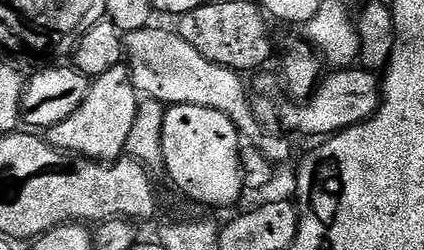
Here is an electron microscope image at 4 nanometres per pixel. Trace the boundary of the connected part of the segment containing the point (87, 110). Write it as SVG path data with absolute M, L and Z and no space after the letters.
M119 63L91 83L82 105L64 122L48 129L49 143L64 152L85 156L95 162L113 162L126 151L128 134L136 122L140 93L130 81L130 69Z

